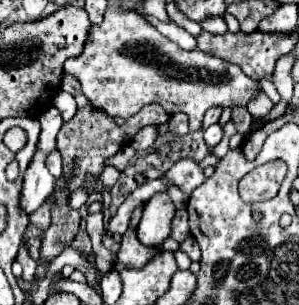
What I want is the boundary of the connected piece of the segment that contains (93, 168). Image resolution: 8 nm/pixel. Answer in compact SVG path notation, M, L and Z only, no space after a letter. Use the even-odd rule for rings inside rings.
M64 74L64 78L62 78L62 90L70 92L76 98L78 110L76 110L76 116L72 120L68 120L68 122L62 124L62 128L58 132L58 140L56 140L56 148L62 154L62 176L56 180L54 192L44 202L44 206L30 216L30 224L28 224L26 234L24 234L24 242L20 246L18 258L16 258L22 264L22 268L24 268L24 272L22 272L22 280L24 282L32 282L34 280L34 272L36 272L36 262L28 256L24 244L26 244L28 238L40 238L40 232L44 232L46 226L50 224L50 212L52 212L52 204L56 202L56 192L60 192L64 188L68 188L68 192L74 192L78 188L86 188L86 192L90 194L94 190L94 182L98 180L98 176L104 170L104 162L108 158L112 158L116 152L120 152L128 144L128 138L134 138L136 132L140 128L148 126L148 124L164 124L168 120L168 114L164 112L164 108L160 108L156 104L148 104L134 118L128 118L122 126L116 126L114 124L114 118L110 118L104 110L96 110L92 106L92 102L86 100L86 96L80 90L80 82L76 78Z

